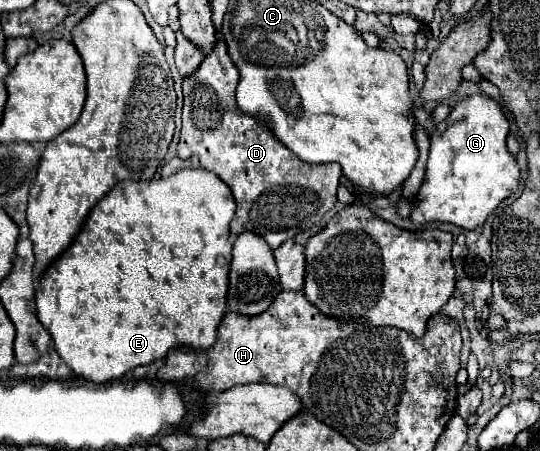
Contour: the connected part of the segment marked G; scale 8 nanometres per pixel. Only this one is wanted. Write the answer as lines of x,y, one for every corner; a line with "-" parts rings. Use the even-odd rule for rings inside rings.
471,95
457,103
431,139
427,175
415,197
411,221
417,225
443,221
467,231
481,227
489,213
519,189
521,169
507,149
507,135
509,121
495,99
-
447,171
451,177
445,175

